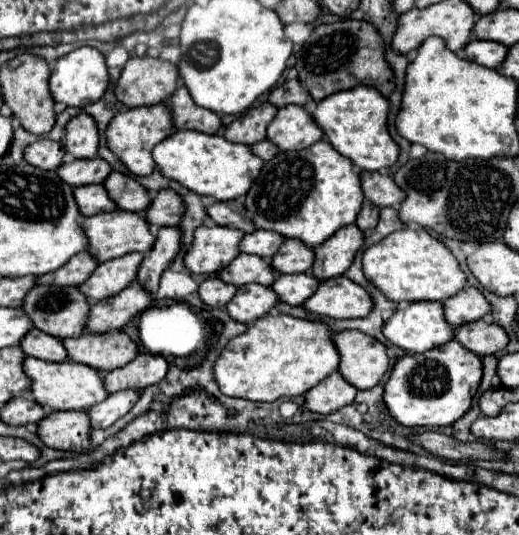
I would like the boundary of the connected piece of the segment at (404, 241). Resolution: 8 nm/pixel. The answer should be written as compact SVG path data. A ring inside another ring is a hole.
M404 227L400 231L390 233L388 237L384 237L380 243L368 247L364 251L364 275L392 301L396 303L404 303L404 301L446 301L446 297L454 297L454 293L460 293L468 279L466 273L462 271L458 259L452 255L452 251L436 237L432 237L426 229L412 229L412 227Z

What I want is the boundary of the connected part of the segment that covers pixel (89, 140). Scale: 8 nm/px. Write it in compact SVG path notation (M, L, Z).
M80 113L68 121L64 147L72 157L94 159L98 157L98 145L100 145L100 133L94 117Z

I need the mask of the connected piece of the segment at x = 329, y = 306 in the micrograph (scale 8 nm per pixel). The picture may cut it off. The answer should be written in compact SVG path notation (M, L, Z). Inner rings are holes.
M338 275L330 281L322 281L318 291L304 303L304 307L318 315L350 319L366 317L374 307L374 299L364 287L360 287L352 279Z

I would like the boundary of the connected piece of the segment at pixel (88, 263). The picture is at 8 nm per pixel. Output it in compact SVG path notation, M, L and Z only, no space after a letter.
M82 251L74 255L62 269L38 277L36 283L38 285L58 285L58 287L82 285L82 281L86 281L86 277L90 277L90 273L94 273L96 267L98 267L98 261L88 251Z

